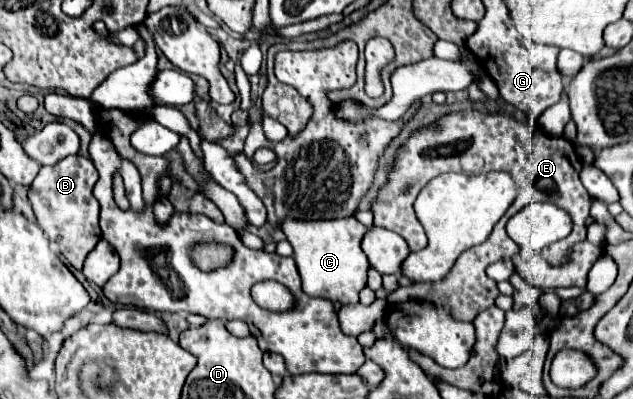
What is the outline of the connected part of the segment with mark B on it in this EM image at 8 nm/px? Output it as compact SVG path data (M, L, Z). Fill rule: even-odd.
M67 156L55 166L41 166L29 188L29 202L33 206L37 224L45 234L57 244L59 254L67 260L69 266L83 270L87 254L101 240L99 230L99 204L95 202L91 190L97 182L97 170L89 158Z

